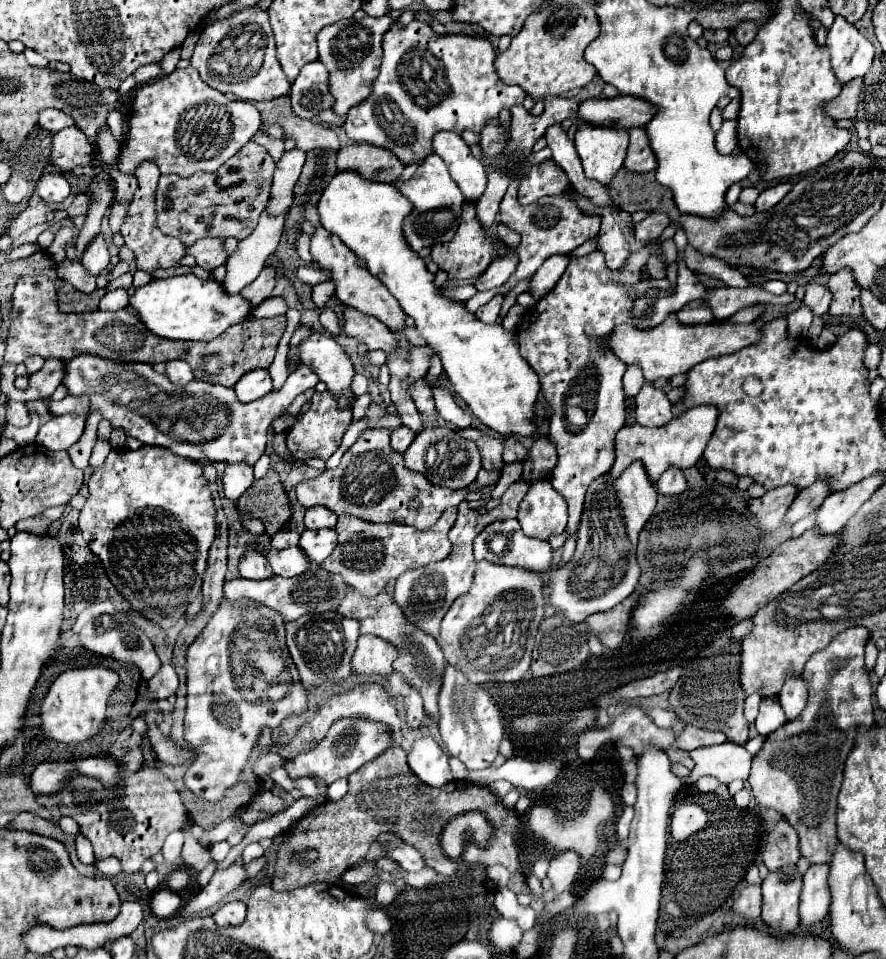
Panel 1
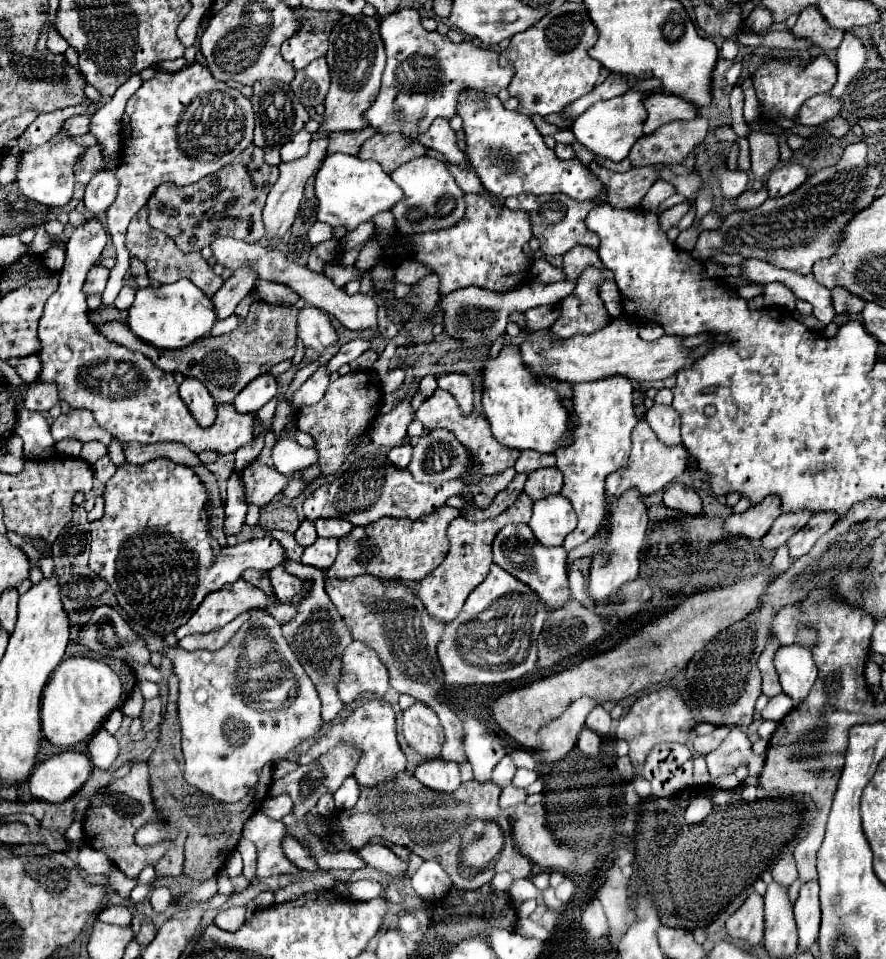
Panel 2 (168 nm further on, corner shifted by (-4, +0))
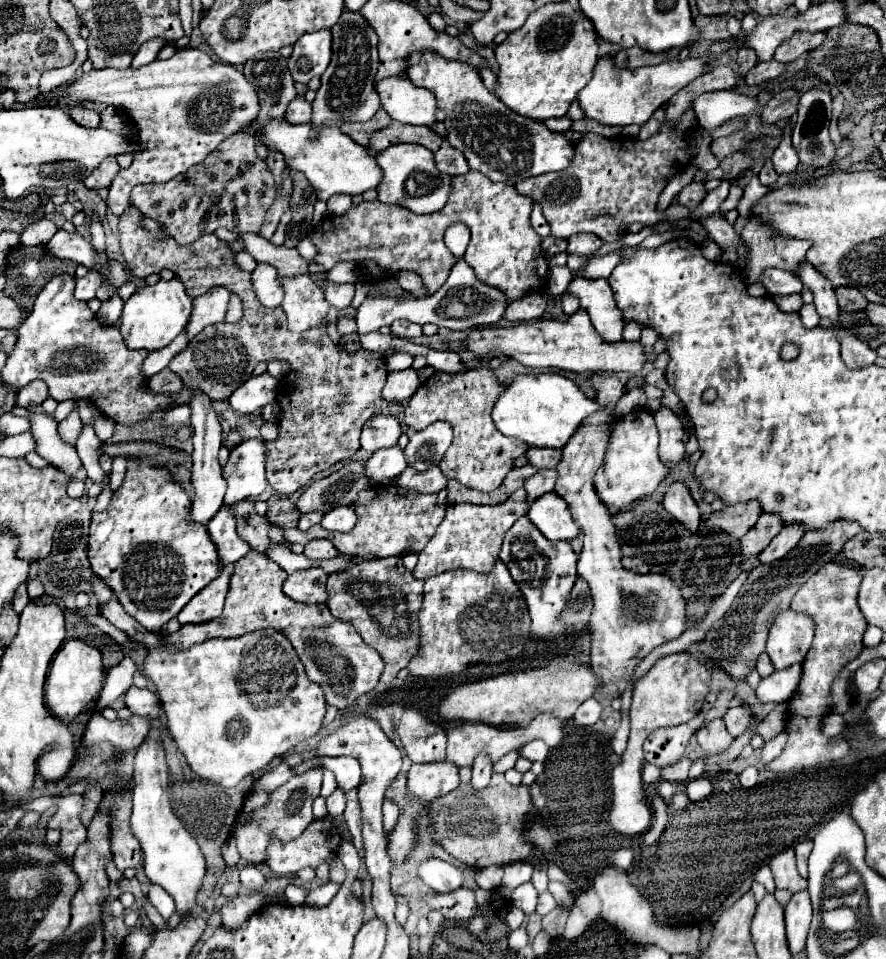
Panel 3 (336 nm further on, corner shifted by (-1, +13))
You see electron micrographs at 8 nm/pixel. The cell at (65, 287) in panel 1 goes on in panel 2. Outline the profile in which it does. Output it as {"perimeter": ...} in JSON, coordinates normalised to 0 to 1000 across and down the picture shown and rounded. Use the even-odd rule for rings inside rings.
{"perimeter":[[[124,318],[124,320],[111,320],[108,324],[99,324],[99,331],[102,331],[102,335],[106,337],[106,339],[113,339],[113,337],[117,337],[117,335],[138,335],[138,337],[142,337],[142,333],[144,333],[144,324],[135,324],[135,322],[131,322],[129,318]]]}

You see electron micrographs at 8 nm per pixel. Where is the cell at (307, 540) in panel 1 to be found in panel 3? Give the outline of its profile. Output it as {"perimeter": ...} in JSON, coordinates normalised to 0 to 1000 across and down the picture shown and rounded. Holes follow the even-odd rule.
{"perimeter":[[[351,563],[344,569],[344,580],[351,584],[365,584],[365,582],[378,582],[383,576],[376,571],[371,563]]]}

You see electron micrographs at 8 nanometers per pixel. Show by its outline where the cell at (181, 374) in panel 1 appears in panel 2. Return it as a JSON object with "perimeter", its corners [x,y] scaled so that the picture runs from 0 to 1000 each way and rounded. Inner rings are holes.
{"perimeter":[[[210,393],[203,401],[203,414],[212,422],[212,426],[221,435],[221,439],[226,439],[226,443],[235,445],[244,437],[242,414],[235,410],[235,406],[230,404],[230,399],[226,395]]]}

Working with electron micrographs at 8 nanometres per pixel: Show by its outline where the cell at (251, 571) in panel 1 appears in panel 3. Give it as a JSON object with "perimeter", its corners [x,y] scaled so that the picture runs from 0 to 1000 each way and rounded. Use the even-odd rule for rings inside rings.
{"perimeter":[[[351,592],[351,594],[337,594],[324,601],[319,609],[319,617],[331,624],[333,628],[369,628],[371,617],[369,617],[369,599],[362,592]]]}

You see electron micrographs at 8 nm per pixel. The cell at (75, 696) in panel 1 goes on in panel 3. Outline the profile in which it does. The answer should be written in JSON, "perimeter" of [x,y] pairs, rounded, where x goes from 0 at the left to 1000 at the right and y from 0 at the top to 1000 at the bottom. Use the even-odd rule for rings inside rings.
{"perimeter":[[[78,667],[69,674],[69,678],[62,682],[58,690],[58,709],[51,711],[51,732],[64,749],[80,753],[103,730],[109,728],[116,707],[119,707],[119,694],[114,688],[114,682],[109,676],[91,669],[91,667]]]}

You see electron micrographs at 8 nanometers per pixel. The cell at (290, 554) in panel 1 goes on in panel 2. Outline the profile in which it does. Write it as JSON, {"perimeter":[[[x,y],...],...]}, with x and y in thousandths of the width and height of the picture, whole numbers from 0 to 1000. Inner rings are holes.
{"perimeter":[[[183,477],[183,479],[172,479],[172,481],[163,483],[163,485],[147,485],[147,483],[133,485],[131,493],[126,495],[126,499],[124,499],[124,502],[120,504],[120,508],[117,508],[117,525],[120,525],[120,531],[117,531],[115,541],[102,545],[102,591],[104,591],[104,595],[106,595],[113,604],[122,606],[122,610],[126,612],[126,616],[129,616],[135,633],[138,633],[151,648],[156,648],[158,652],[163,652],[165,656],[172,656],[172,658],[176,658],[176,660],[196,660],[203,652],[208,652],[208,648],[212,648],[212,643],[217,643],[217,639],[221,637],[221,631],[226,631],[226,627],[228,627],[235,618],[253,612],[255,608],[269,606],[278,593],[296,593],[296,595],[302,595],[302,593],[309,593],[309,591],[318,591],[318,589],[325,585],[323,572],[321,572],[312,562],[307,562],[307,560],[282,562],[271,565],[263,570],[248,570],[246,564],[237,558],[237,531],[239,531],[239,529],[237,529],[237,525],[235,525],[235,514],[233,514],[230,504],[226,502],[226,497],[219,493],[217,487],[212,487],[212,485],[199,485],[196,481],[192,481],[192,479],[187,479],[187,477]]]}

